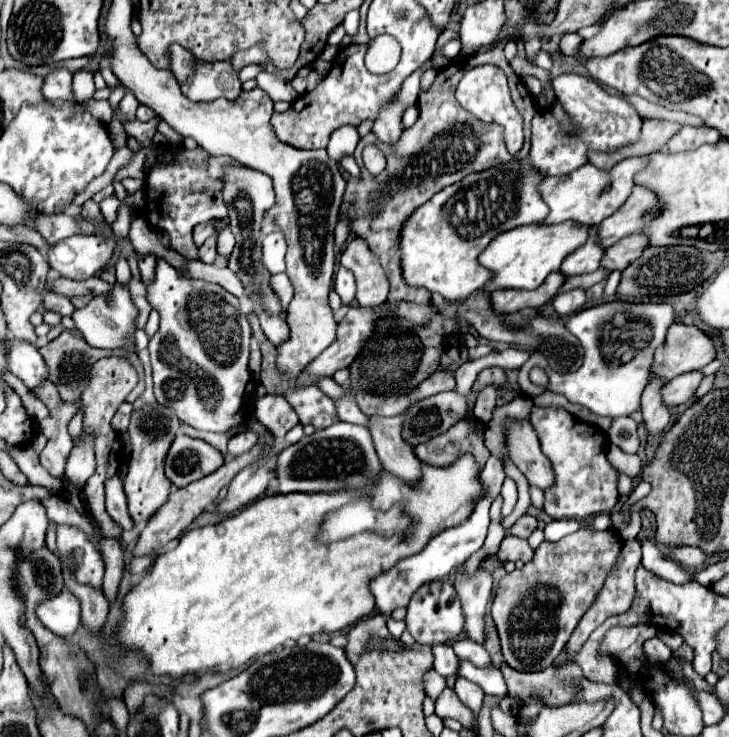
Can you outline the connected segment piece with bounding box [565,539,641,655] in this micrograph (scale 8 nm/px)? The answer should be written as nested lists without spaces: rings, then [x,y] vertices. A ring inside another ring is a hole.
[[[637,539],[633,541],[623,541],[623,549],[621,549],[621,557],[617,557],[617,569],[613,569],[613,573],[609,573],[609,577],[605,579],[605,585],[601,589],[601,593],[597,595],[597,601],[593,603],[593,607],[585,613],[585,617],[579,621],[577,629],[573,631],[565,651],[567,653],[577,653],[581,649],[581,645],[587,641],[587,637],[611,615],[619,615],[619,613],[625,613],[625,609],[629,609],[631,605],[631,599],[633,599],[633,593],[635,593],[635,569],[641,561],[641,545]]]

